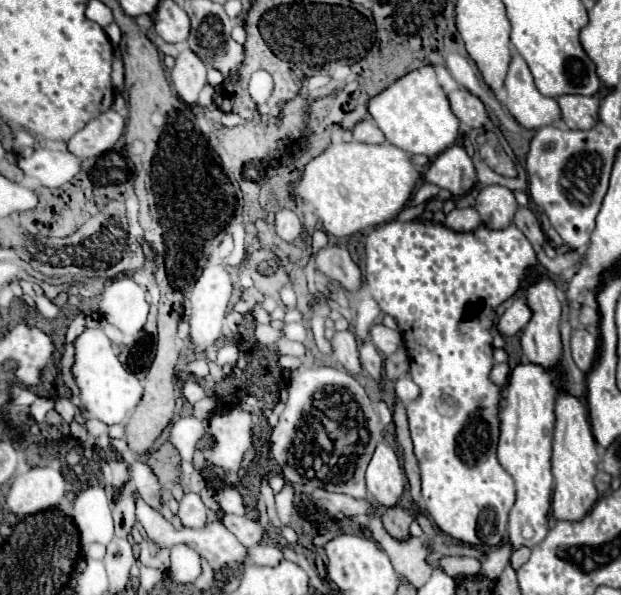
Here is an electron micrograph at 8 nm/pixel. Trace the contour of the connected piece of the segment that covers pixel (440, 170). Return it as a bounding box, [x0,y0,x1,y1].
[424,144,476,196]

